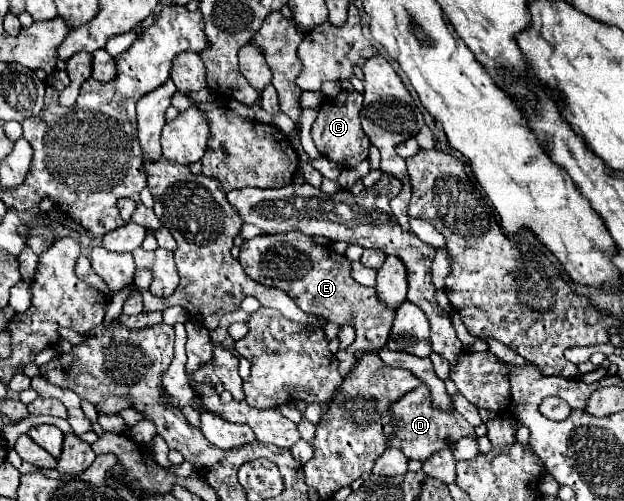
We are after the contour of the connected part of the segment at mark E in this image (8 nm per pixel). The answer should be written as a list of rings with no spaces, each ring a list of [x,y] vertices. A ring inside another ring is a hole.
[[[290,231],[282,235],[264,235],[254,237],[242,243],[240,257],[242,269],[254,281],[278,287],[288,293],[288,297],[308,315],[322,317],[336,325],[352,323],[356,331],[356,339],[350,349],[338,351],[338,371],[346,377],[358,355],[370,351],[378,351],[386,345],[386,335],[390,333],[390,319],[394,319],[394,311],[376,303],[376,295],[372,287],[362,287],[350,279],[350,261],[344,255],[338,255],[330,245],[314,243],[314,237],[308,237],[300,231]]]

